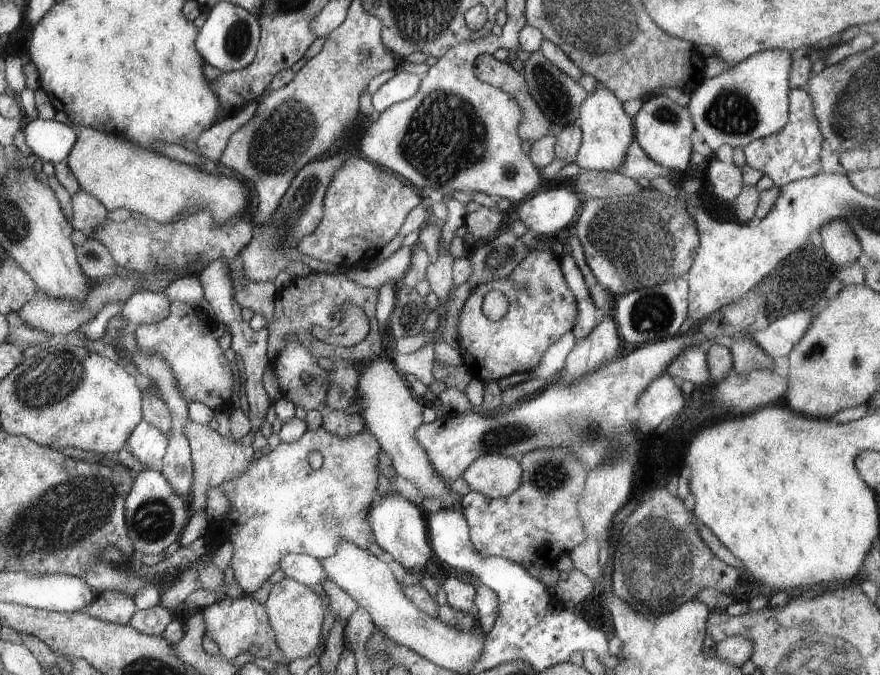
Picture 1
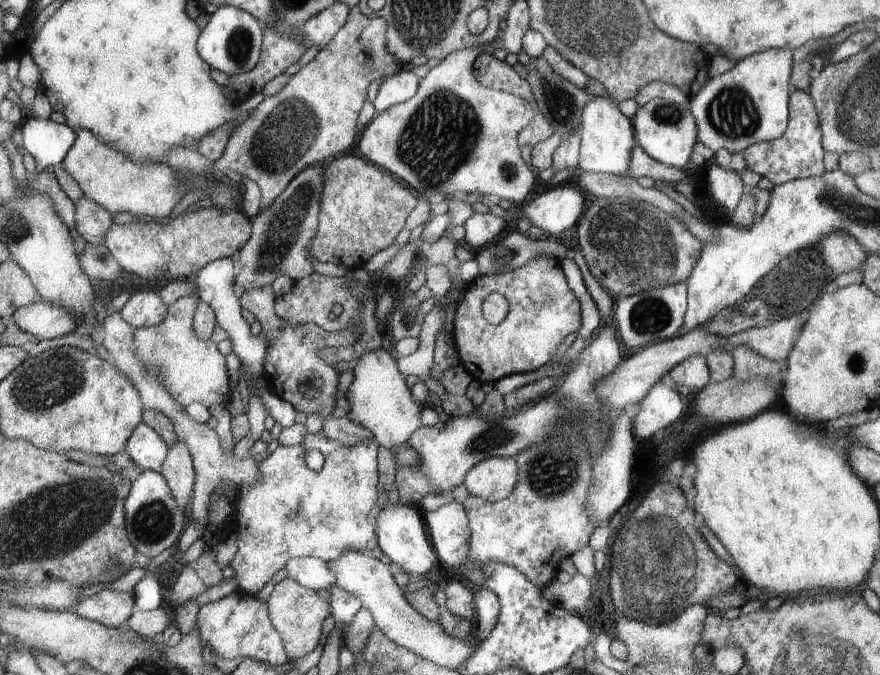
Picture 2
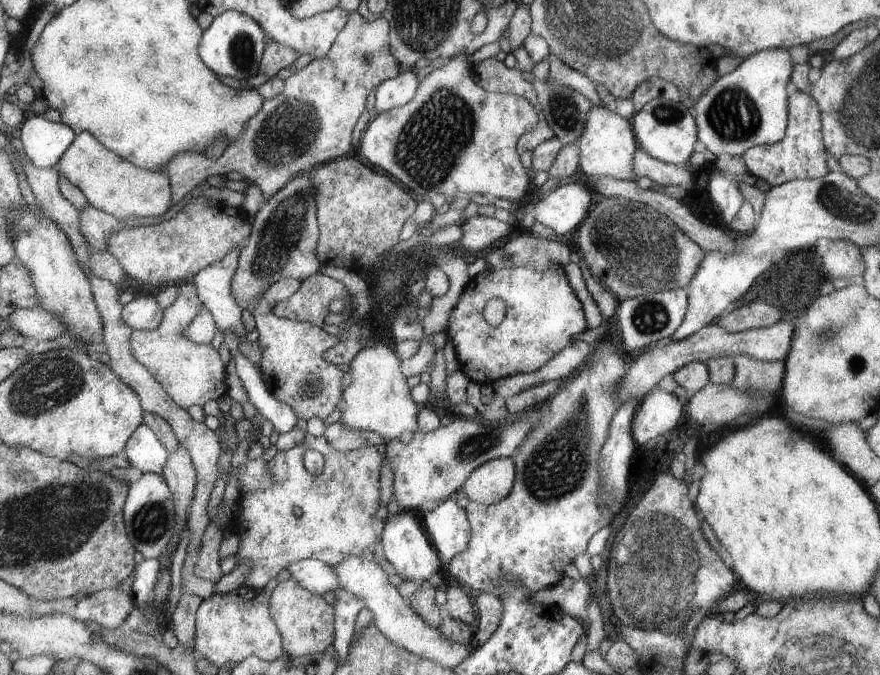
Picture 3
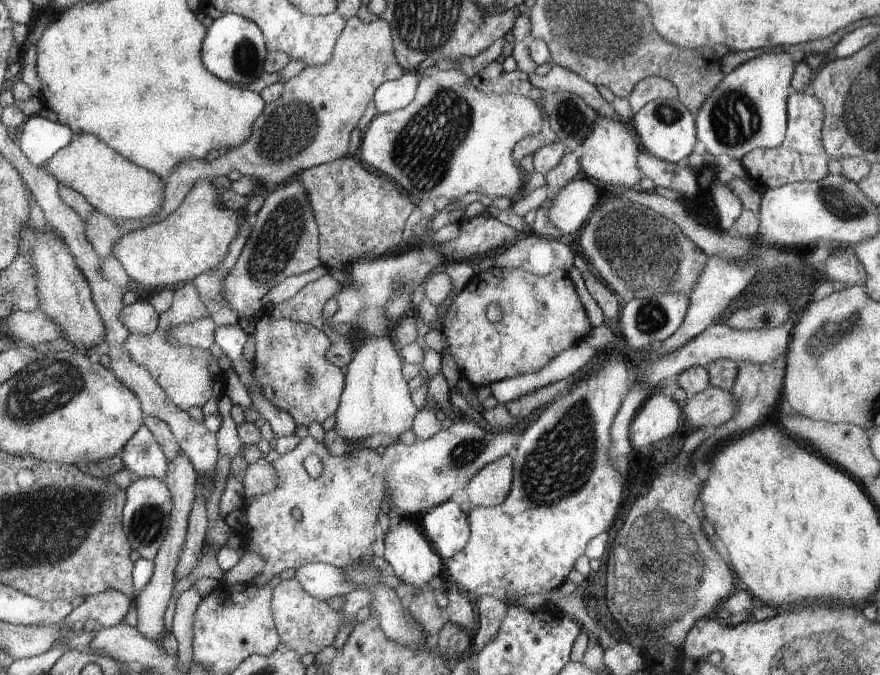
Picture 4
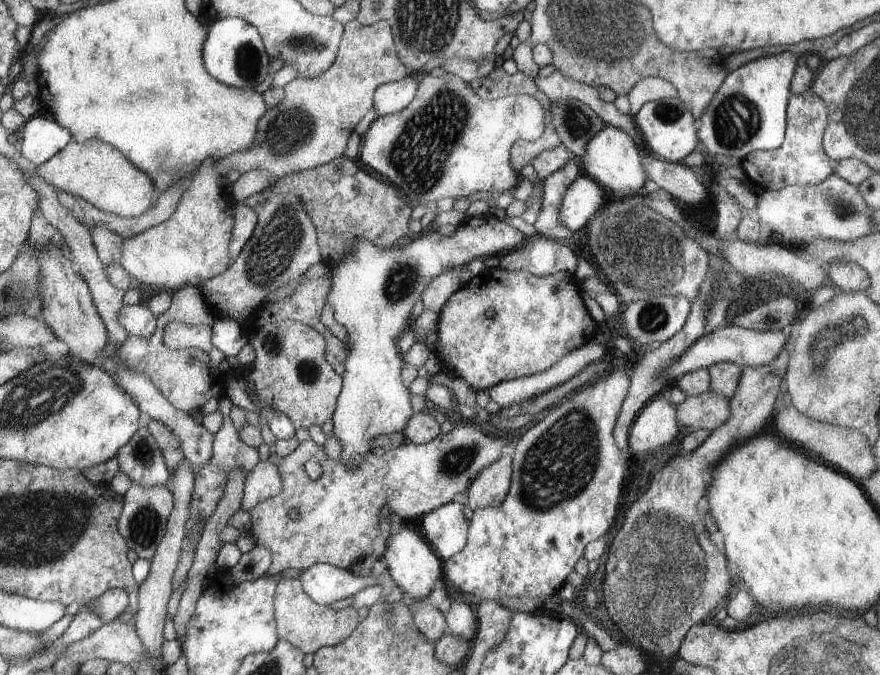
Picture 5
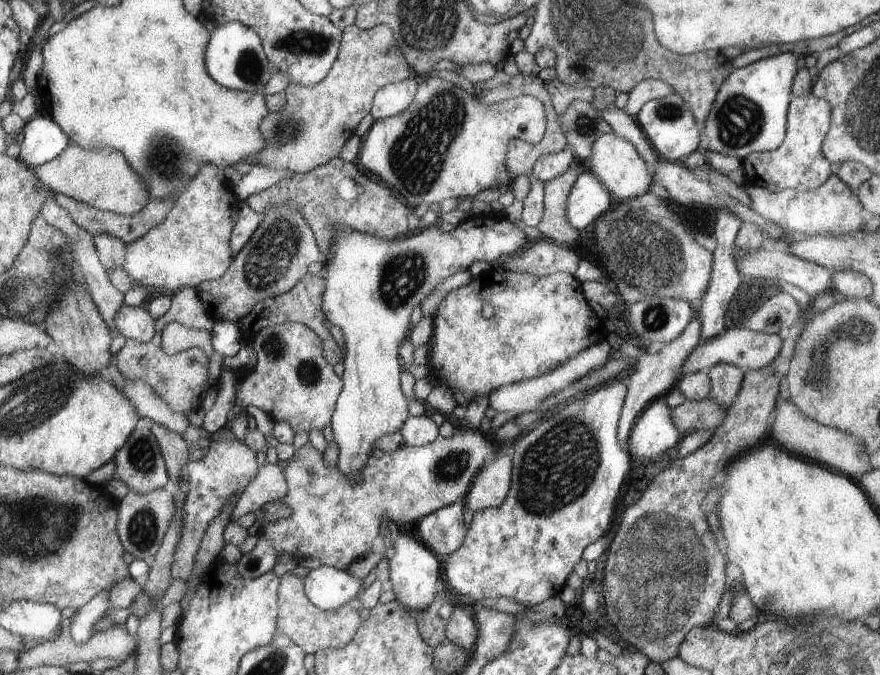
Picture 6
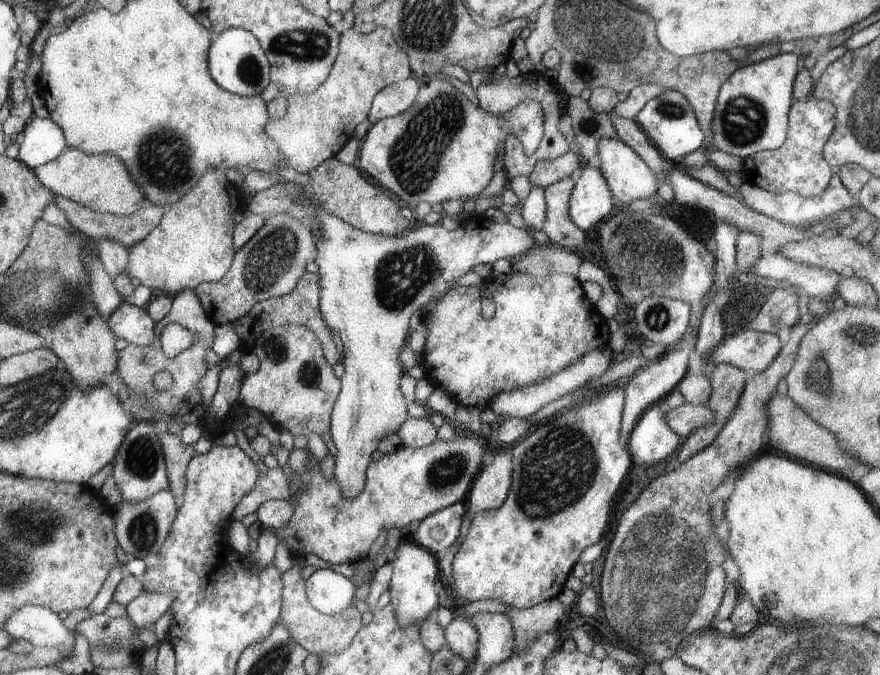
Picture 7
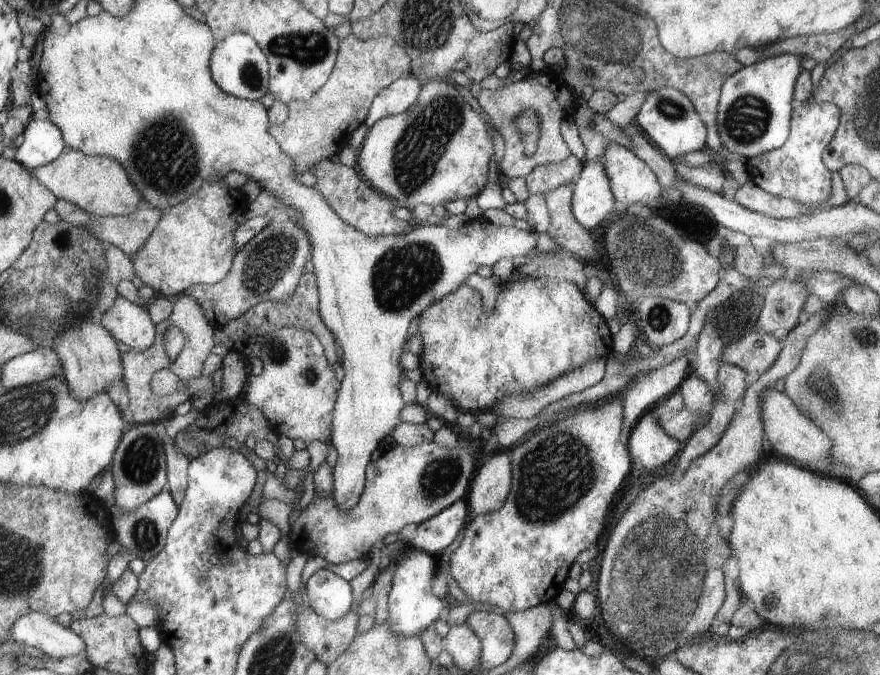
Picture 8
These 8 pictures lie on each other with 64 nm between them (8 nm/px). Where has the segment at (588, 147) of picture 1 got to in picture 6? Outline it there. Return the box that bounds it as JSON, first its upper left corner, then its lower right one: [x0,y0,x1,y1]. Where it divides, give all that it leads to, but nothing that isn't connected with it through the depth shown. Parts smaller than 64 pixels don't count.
[583,134,653,202]

